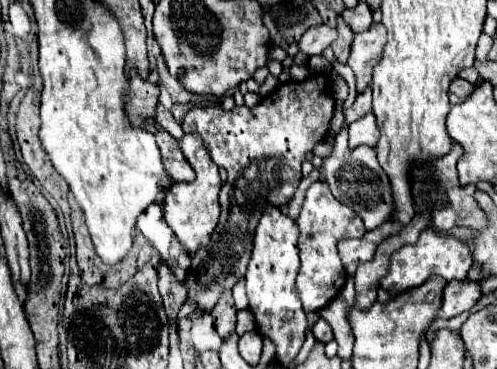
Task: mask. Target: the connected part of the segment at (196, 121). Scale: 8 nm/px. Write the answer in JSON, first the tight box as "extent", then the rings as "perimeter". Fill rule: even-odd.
{"extent":[184,74,334,312],"perimeter":[[[312,74],[302,82],[288,80],[280,84],[276,92],[262,98],[254,108],[234,106],[226,112],[220,104],[210,104],[194,106],[184,116],[184,132],[200,134],[214,164],[228,172],[228,182],[220,190],[220,224],[214,230],[208,248],[200,248],[192,256],[192,266],[186,276],[188,300],[194,302],[198,310],[210,312],[222,292],[244,278],[252,252],[254,228],[268,198],[274,196],[276,206],[290,202],[302,178],[300,166],[306,160],[306,152],[324,138],[332,114],[334,98],[330,98],[330,92],[326,94],[326,74]]]}

